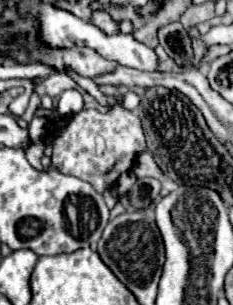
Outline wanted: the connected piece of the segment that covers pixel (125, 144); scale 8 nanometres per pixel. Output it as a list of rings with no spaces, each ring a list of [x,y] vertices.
[[[118,94],[116,104],[110,106],[106,112],[84,108],[68,116],[68,122],[64,118],[64,124],[48,124],[54,170],[86,180],[96,188],[96,192],[104,194],[118,182],[120,174],[130,172],[134,168],[136,158],[146,150],[146,138],[140,118],[122,106],[122,98],[124,96]]]

